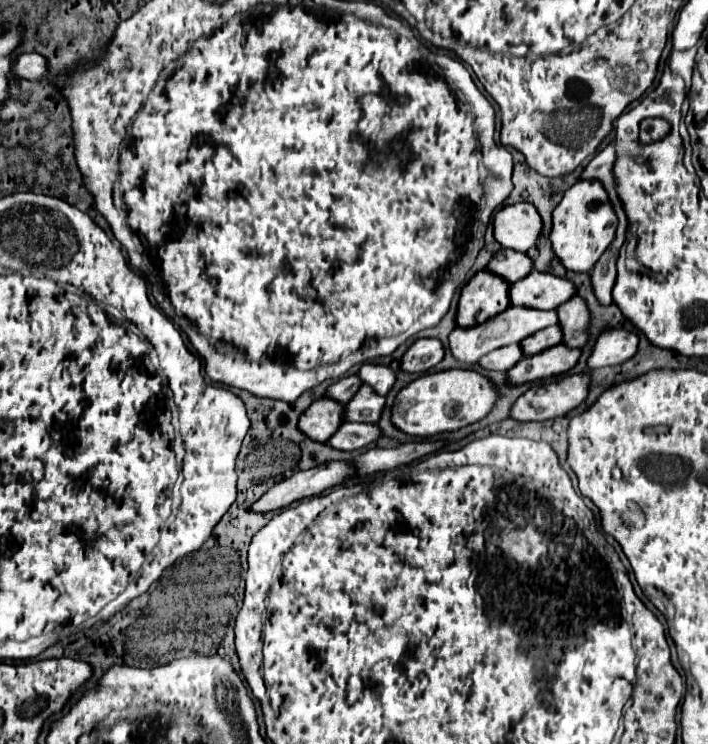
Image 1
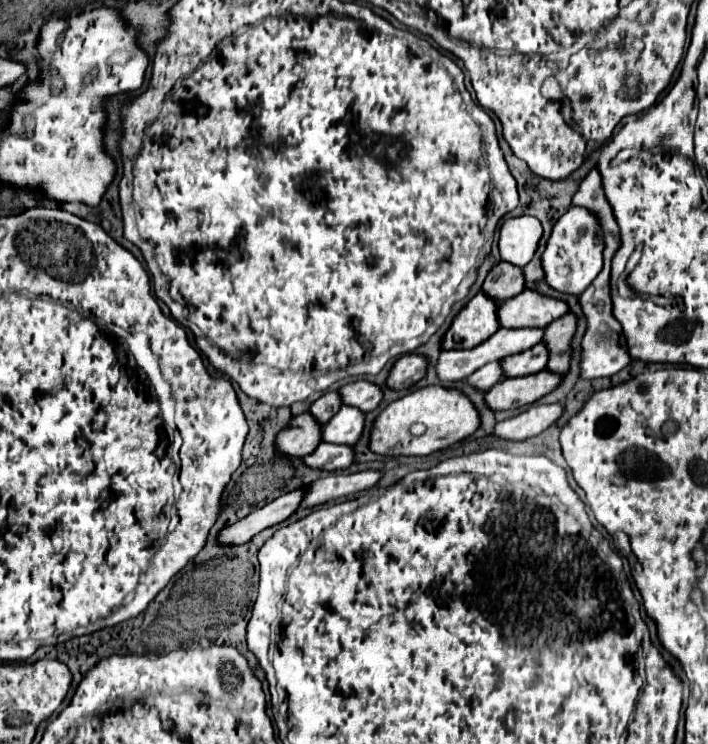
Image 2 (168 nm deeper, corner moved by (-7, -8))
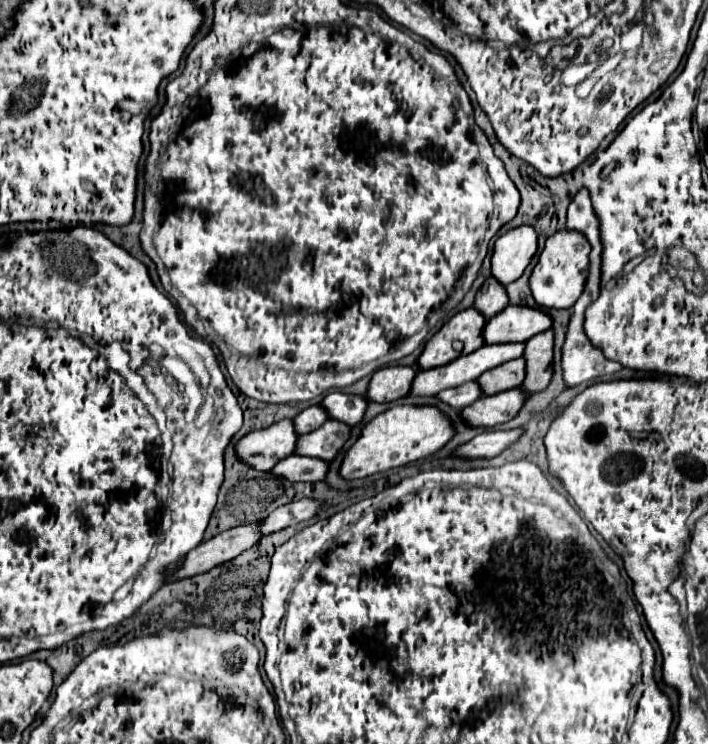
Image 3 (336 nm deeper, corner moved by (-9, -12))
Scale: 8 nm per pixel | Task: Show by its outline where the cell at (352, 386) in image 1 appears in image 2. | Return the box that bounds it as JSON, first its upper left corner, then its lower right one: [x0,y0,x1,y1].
[310,391,342,425]

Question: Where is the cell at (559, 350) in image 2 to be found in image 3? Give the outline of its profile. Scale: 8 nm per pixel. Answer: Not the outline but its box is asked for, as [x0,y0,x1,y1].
[522,329,554,393]

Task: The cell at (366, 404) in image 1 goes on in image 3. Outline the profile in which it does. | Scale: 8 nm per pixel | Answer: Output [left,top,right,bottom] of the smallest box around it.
[296,419,350,461]

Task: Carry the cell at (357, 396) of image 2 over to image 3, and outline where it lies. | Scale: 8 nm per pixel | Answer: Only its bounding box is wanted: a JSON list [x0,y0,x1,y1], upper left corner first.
[322,393,368,425]

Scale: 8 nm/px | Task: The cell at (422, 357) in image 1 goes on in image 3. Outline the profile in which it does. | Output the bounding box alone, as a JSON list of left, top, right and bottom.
[366,365,416,403]

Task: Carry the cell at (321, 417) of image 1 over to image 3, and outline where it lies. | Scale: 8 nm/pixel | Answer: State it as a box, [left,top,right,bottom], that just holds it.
[236,419,298,471]

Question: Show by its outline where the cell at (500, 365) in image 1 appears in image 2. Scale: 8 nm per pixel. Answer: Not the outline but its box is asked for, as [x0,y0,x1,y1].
[466,363,502,391]

